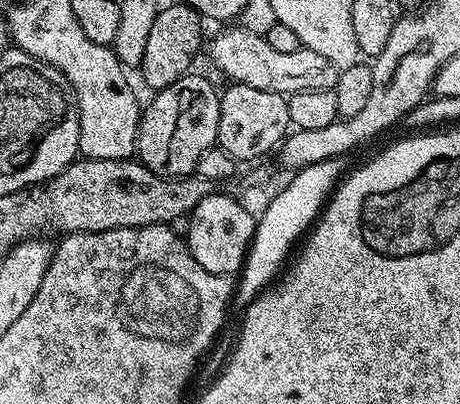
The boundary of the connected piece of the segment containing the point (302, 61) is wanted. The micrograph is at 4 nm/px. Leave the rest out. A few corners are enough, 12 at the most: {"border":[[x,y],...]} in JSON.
{"border":[[228,27],[206,53],[229,82],[258,91],[335,89],[340,70],[317,52],[274,51]]}

